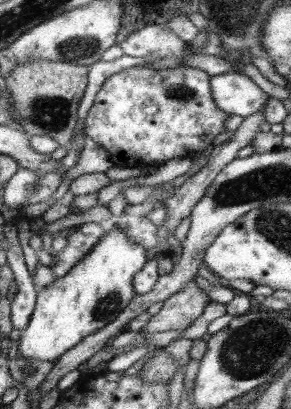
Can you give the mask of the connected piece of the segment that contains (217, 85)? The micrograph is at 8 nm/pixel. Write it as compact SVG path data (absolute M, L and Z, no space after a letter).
M229 71L211 78L212 96L223 112L243 118L261 110L270 98L245 73Z

